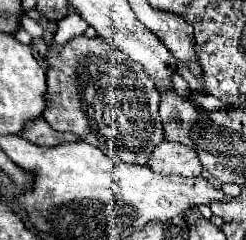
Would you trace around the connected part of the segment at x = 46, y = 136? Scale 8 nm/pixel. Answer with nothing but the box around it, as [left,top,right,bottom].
[20,118,78,146]

